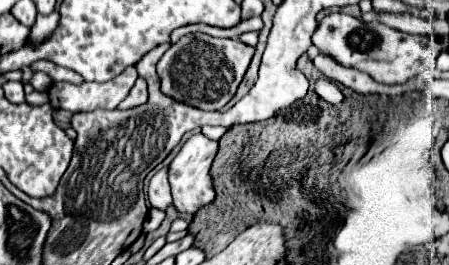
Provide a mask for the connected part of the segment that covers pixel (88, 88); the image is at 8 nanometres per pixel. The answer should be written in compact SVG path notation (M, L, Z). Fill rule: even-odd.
M130 66L126 72L102 84L82 82L76 86L68 82L54 82L48 88L48 96L52 108L62 108L68 112L86 112L96 108L114 110L130 94L136 80L138 72Z

